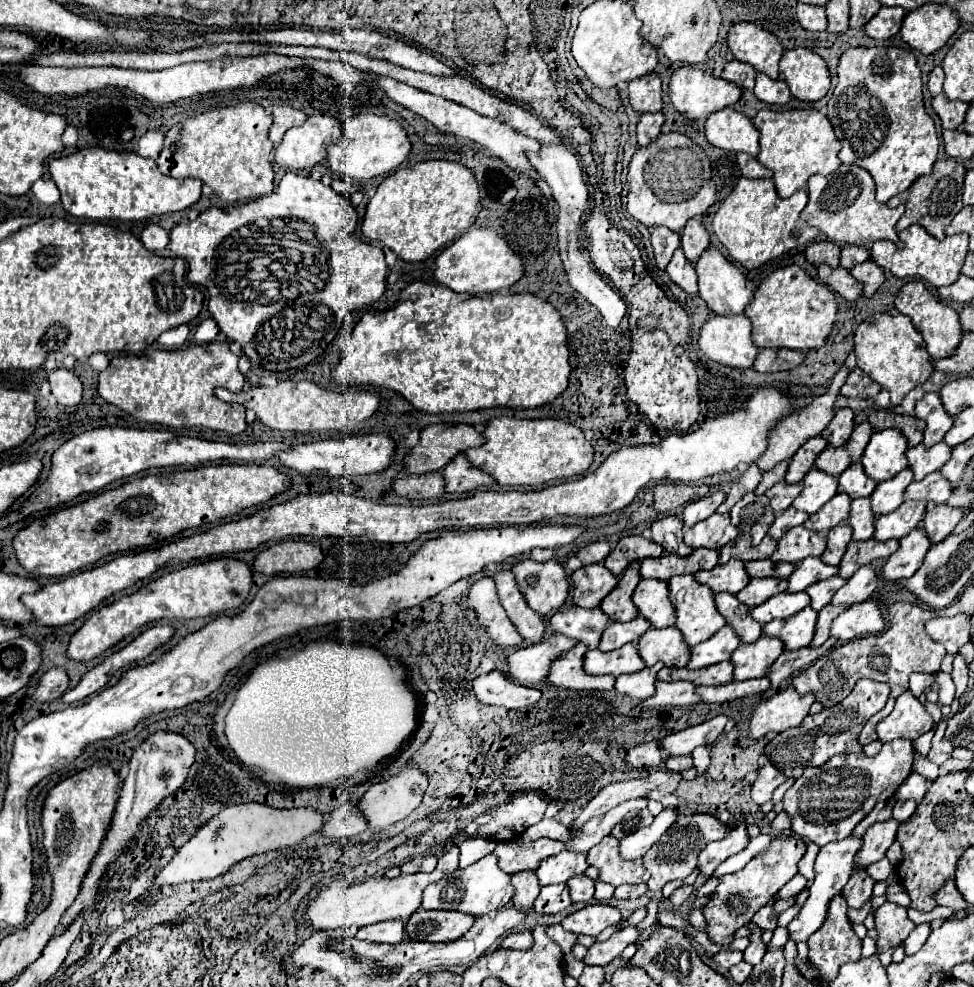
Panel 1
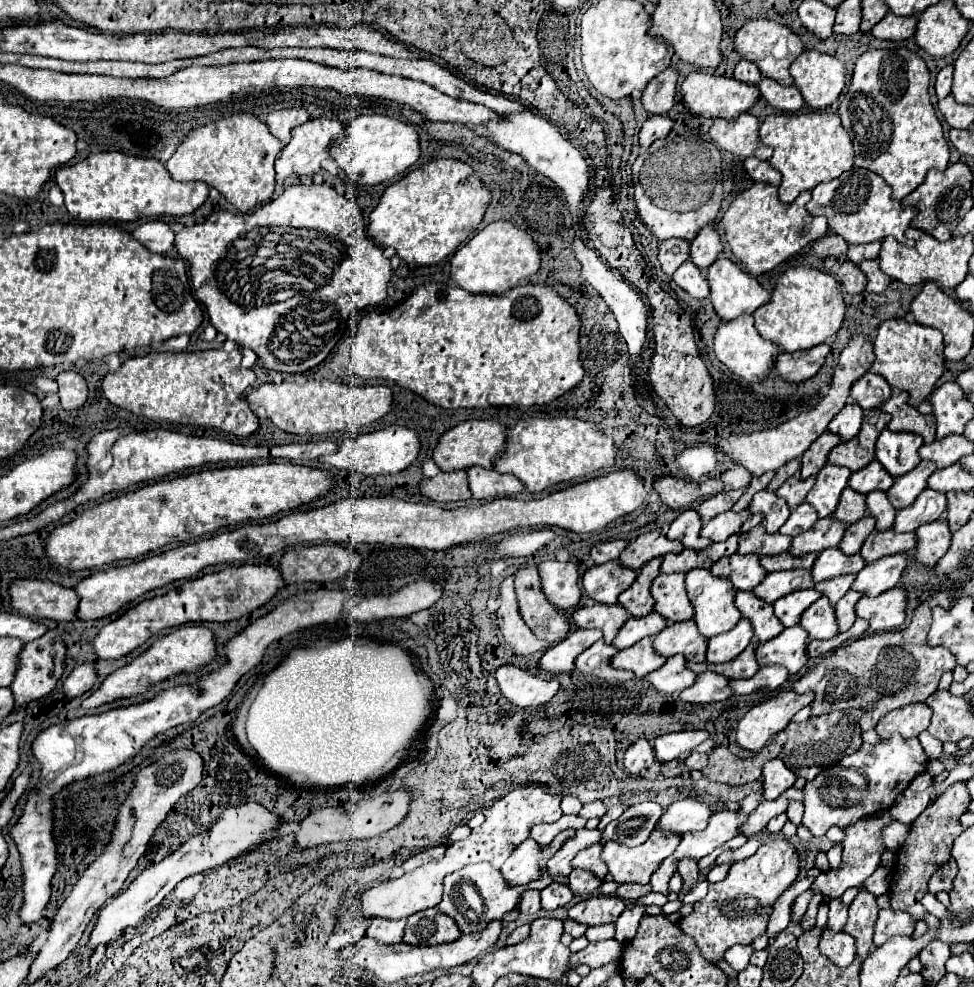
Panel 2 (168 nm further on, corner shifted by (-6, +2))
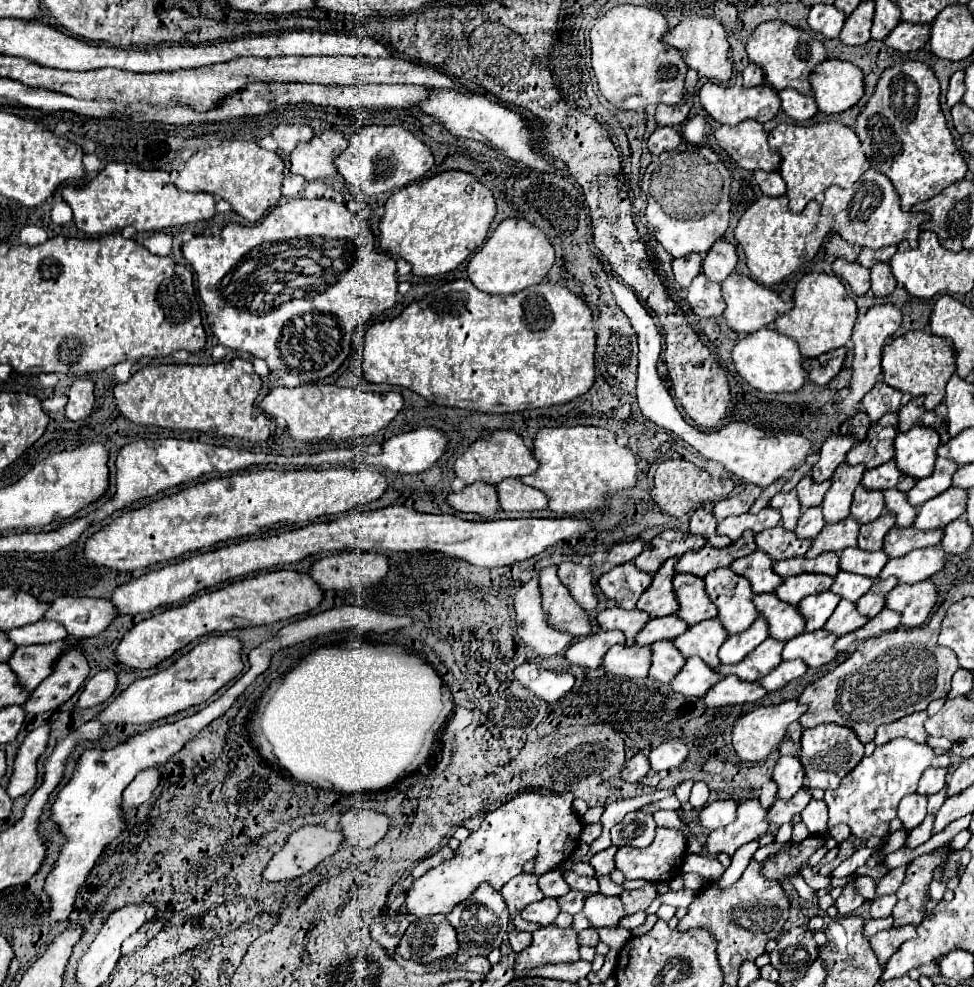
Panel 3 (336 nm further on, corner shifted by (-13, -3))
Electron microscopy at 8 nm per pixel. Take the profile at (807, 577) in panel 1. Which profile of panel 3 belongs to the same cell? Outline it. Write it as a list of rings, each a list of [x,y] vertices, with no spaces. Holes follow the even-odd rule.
[[[857,547],[841,551],[839,557],[841,557],[841,561],[839,561],[841,571],[859,573],[859,575],[873,577],[873,579],[881,573],[885,563],[889,561],[889,557],[885,557],[883,551],[861,551]]]

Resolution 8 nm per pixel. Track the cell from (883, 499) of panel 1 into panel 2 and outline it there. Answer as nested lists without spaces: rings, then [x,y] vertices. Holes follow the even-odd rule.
[[[922,460],[912,472],[896,478],[894,486],[886,492],[888,500],[892,502],[892,506],[896,510],[906,508],[908,504],[912,504],[916,500],[916,496],[926,488],[926,480],[930,478],[930,474],[934,472],[934,462],[930,460]]]

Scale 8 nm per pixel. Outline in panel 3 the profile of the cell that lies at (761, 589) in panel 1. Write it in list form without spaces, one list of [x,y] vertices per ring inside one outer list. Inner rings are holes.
[[[811,573],[793,575],[793,577],[783,579],[783,583],[777,587],[775,595],[789,605],[797,605],[801,599],[805,599],[809,595],[827,591],[831,587],[831,583],[833,583],[831,575],[811,575]]]

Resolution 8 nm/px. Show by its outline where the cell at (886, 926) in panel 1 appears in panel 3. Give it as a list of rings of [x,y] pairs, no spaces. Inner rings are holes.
[[[903,925],[903,927],[891,927],[887,931],[879,931],[877,935],[871,937],[871,945],[873,951],[879,959],[881,965],[885,965],[883,961],[889,959],[903,941],[907,939],[915,939],[917,937],[917,927],[915,925]]]

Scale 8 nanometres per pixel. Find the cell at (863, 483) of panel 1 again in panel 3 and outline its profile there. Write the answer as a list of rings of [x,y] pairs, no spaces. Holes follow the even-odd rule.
[[[889,461],[889,463],[881,465],[881,467],[865,471],[861,485],[865,489],[869,489],[869,491],[875,491],[875,489],[877,491],[899,489],[899,491],[907,493],[915,485],[915,479],[901,475],[901,471],[897,469],[897,465],[893,465],[893,461]]]

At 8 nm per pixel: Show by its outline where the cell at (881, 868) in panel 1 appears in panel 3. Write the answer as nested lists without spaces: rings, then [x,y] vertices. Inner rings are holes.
[[[891,893],[891,895],[879,895],[873,903],[871,903],[871,917],[873,919],[879,919],[879,917],[887,917],[891,915],[893,907],[895,907],[895,901],[897,897]]]

